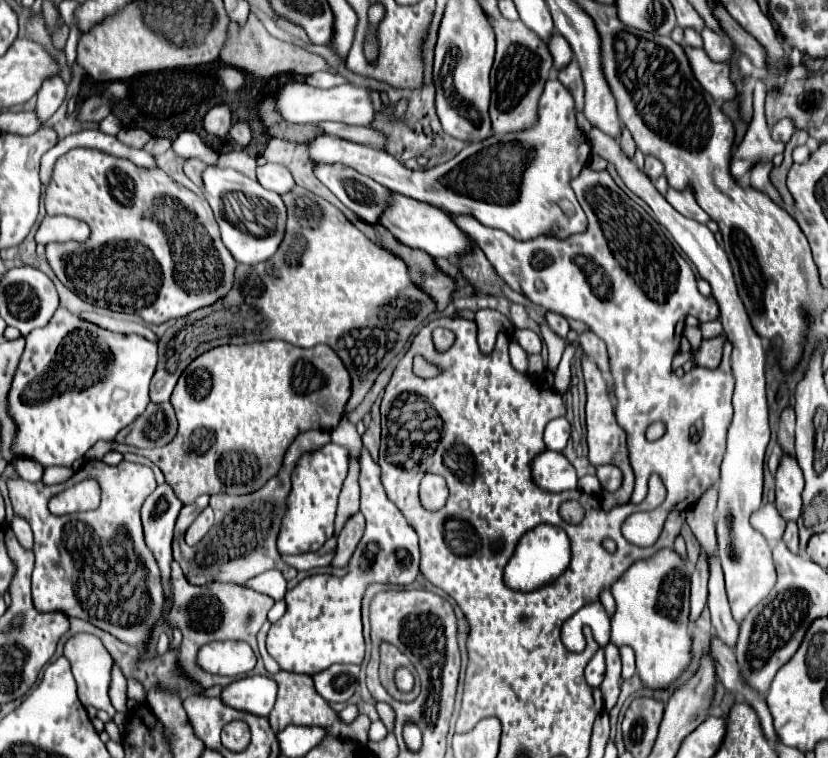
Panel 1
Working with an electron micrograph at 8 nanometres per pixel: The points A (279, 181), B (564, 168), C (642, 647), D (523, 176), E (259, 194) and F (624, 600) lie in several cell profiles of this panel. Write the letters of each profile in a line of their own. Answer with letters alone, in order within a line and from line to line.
A
B D
C F
E

